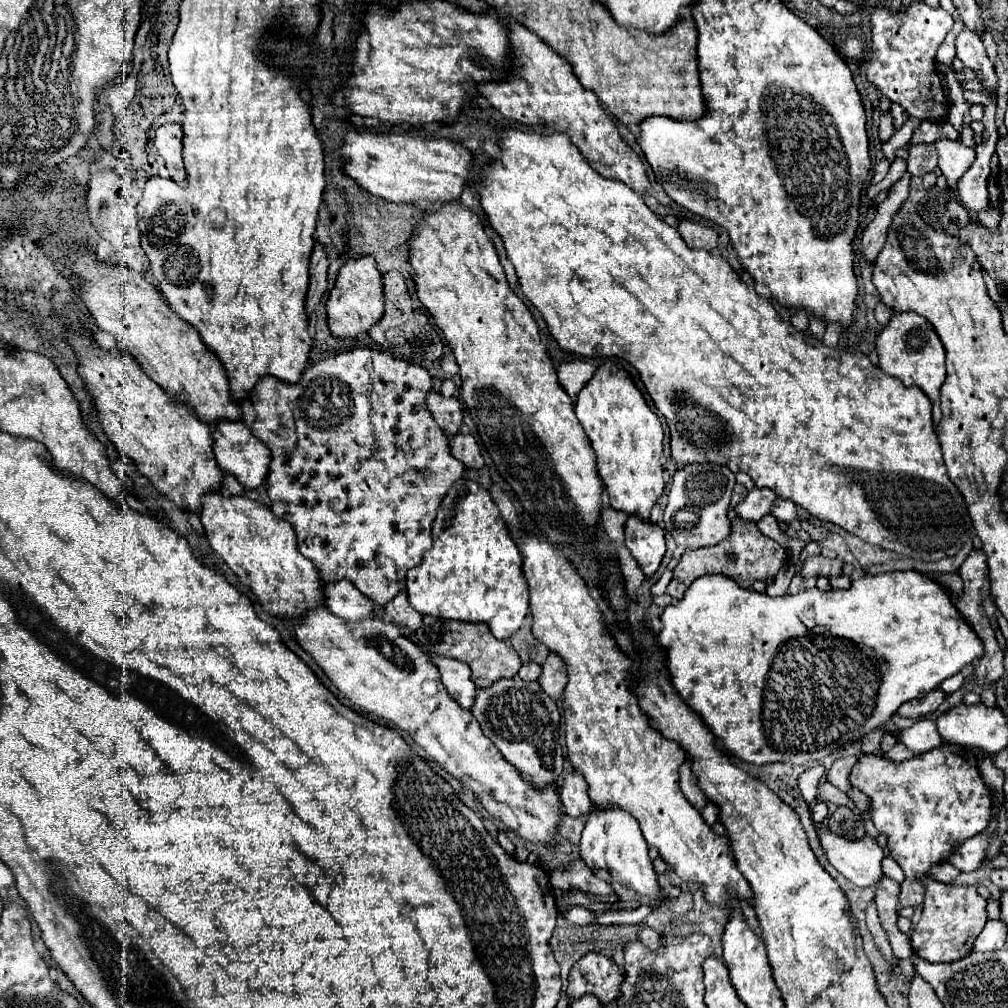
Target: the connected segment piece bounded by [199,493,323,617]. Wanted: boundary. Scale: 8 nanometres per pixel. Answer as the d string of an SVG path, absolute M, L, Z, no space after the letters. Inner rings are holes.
M205 493L199 517L211 549L219 553L221 559L235 571L239 581L257 595L265 611L277 617L299 617L303 611L323 605L323 583L319 579L315 565L309 559L301 557L293 527L287 521L273 517L269 507L249 497L237 497L237 495L225 497L221 493Z

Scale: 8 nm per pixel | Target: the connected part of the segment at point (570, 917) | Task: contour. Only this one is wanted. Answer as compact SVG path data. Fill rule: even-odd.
M579 905L571 907L569 911L565 911L565 913L561 913L561 915L563 915L567 921L575 923L575 925L595 925L595 923L597 923L595 913L587 911L585 907L579 907Z

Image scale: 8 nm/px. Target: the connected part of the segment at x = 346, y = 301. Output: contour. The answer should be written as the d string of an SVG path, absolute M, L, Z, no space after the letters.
M371 255L349 259L339 269L335 287L331 289L325 307L329 317L329 329L335 337L341 337L341 339L357 337L359 333L369 331L379 321L379 317L383 315L383 281L375 265L375 259Z

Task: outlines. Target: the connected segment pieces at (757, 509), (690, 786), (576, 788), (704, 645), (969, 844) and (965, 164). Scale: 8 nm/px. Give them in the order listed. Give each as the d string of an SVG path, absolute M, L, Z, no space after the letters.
M751 489L747 497L735 507L735 515L743 521L759 521L763 515L769 513L771 503L777 499L777 495L769 489Z
M687 763L681 765L681 769L679 769L679 781L681 781L681 791L687 797L687 801L701 811L707 805L707 797L701 795L703 791L697 787L695 775L691 773L691 763L689 765Z
M571 771L563 777L559 795L567 809L567 815L571 817L581 817L581 815L587 817L589 811L593 809L593 803L589 801L589 795L587 795L587 783L577 771Z
M917 571L863 575L861 579L851 581L849 589L819 591L817 587L813 587L797 595L783 595L783 597L769 597L767 593L743 589L733 579L723 575L705 575L693 581L693 585L685 591L685 597L677 605L665 607L661 621L663 621L663 629L659 633L659 643L667 653L667 667L669 667L675 689L679 691L683 701L703 717L703 721L709 725L715 737L719 737L733 755L753 765L765 765L765 763L805 765L809 761L819 761L831 755L833 751L845 749L857 743L869 731L885 725L889 717L893 717L905 701L925 697L929 691L939 687L943 679L959 673L965 665L973 663L977 657L983 655L981 639L959 615L959 611L955 609L951 601L951 595L939 583L935 583L933 579Z
M995 817L995 821L993 821L991 829L987 829L987 831L975 835L975 837L971 837L971 839L967 839L967 841L963 841L963 843L949 855L947 863L951 863L955 869L959 869L959 871L963 871L963 873L979 869L979 867L983 865L983 861L985 861L985 853L987 853L987 847L989 847L989 841L987 841L987 839L989 839L989 833L991 833L993 829L997 829L997 817Z
M937 139L935 141L937 153L939 153L939 169L943 171L947 185L957 187L959 177L973 165L975 161L975 149L965 147L959 141L949 141L949 139Z

